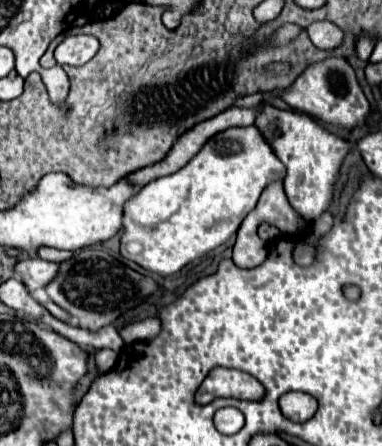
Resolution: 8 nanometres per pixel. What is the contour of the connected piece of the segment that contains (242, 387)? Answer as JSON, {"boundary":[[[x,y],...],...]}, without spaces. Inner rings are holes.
{"boundary":[[[213,368],[199,386],[195,400],[209,404],[215,398],[239,398],[239,400],[261,400],[265,388],[251,374],[233,368]]]}

